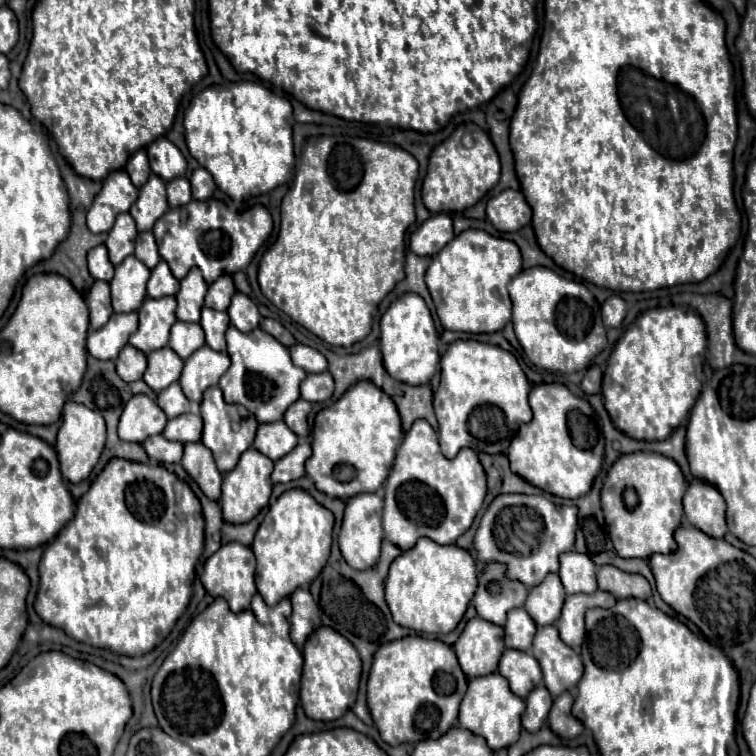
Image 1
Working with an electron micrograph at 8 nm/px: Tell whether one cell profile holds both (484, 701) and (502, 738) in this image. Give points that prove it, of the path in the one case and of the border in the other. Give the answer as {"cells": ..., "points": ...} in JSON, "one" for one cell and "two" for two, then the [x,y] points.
{"cells":"one","points":[[506,735]]}

